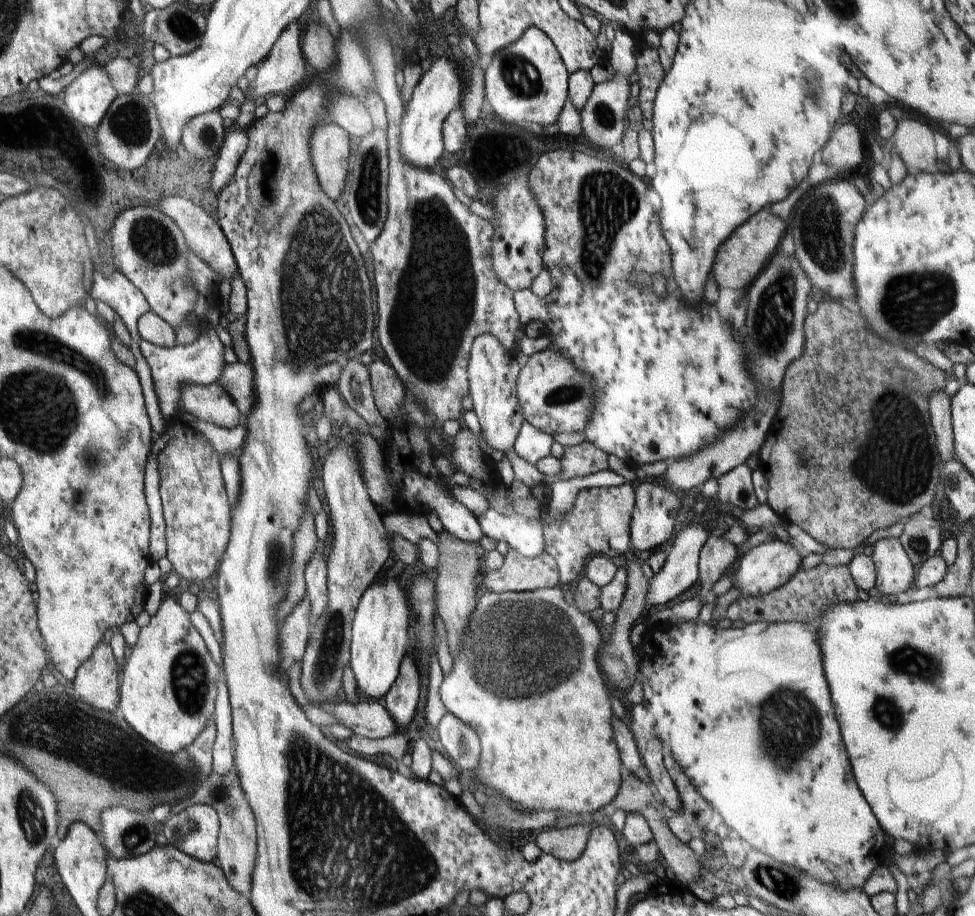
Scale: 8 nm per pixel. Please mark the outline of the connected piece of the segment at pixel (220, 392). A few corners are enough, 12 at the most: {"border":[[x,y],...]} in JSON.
{"border":[[216,383],[184,385],[183,415],[236,428],[246,420]]}

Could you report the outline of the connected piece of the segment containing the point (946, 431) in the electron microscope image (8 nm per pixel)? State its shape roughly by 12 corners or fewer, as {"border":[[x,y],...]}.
{"border":[[944,391],[929,398],[942,464],[955,458],[951,399]]}

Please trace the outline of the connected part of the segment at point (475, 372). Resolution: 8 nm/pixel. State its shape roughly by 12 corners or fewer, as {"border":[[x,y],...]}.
{"border":[[491,333],[467,366],[480,440],[506,455],[525,419],[520,364]]}

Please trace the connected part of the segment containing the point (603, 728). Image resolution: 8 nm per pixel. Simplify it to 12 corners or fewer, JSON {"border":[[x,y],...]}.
{"border":[[560,584],[481,592],[439,693],[474,785],[595,813],[625,771]]}

